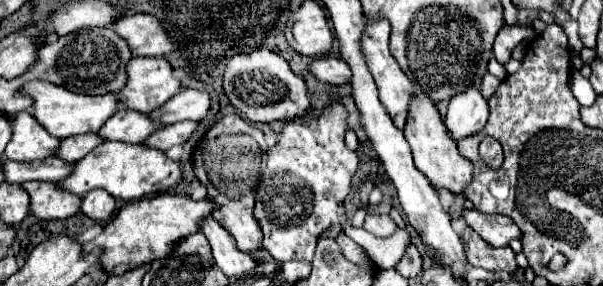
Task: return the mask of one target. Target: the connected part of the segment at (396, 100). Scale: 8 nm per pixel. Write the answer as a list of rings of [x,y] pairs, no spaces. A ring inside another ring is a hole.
[[[376,20],[376,22],[368,22],[364,28],[364,36],[362,36],[362,50],[368,62],[368,68],[374,76],[374,82],[378,86],[380,92],[380,102],[388,108],[388,114],[392,116],[396,128],[404,130],[406,118],[408,118],[408,108],[410,108],[410,100],[416,96],[416,90],[412,86],[412,82],[406,78],[406,74],[400,70],[398,62],[394,60],[394,56],[388,50],[388,38],[390,38],[390,24],[388,20]]]

